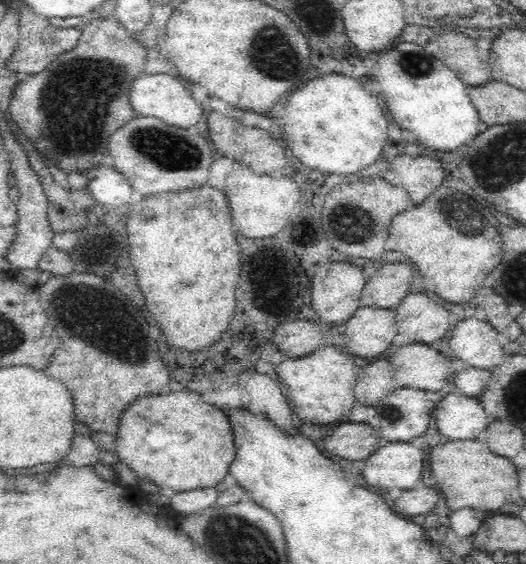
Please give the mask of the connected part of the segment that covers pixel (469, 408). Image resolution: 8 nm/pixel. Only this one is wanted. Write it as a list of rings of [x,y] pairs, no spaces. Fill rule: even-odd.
[[[458,392],[443,397],[434,415],[438,431],[450,441],[478,439],[492,420],[477,397],[465,397]]]

